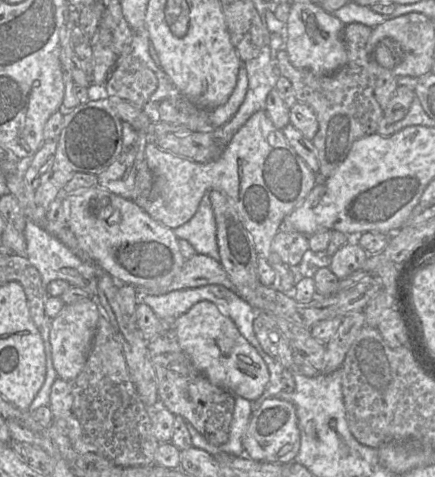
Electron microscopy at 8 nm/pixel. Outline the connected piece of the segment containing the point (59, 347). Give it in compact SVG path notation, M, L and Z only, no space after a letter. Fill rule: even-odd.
M89 298L75 304L65 305L61 312L51 320L49 342L53 367L59 379L72 381L83 370L100 316L101 307L98 302Z

